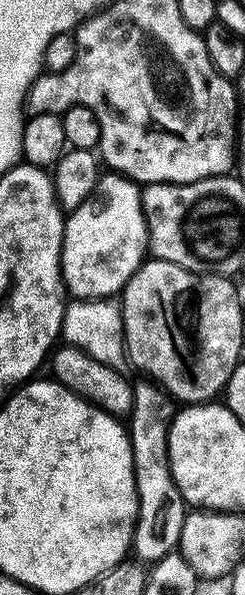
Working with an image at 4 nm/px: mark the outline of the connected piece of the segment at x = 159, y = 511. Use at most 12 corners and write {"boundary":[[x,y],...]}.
{"boundary":[[134,384],[129,412],[139,516],[131,551],[178,548],[189,507],[169,465],[172,400]]}

